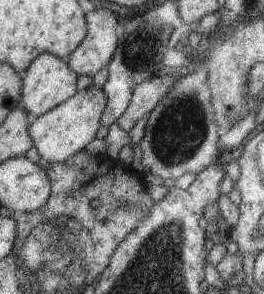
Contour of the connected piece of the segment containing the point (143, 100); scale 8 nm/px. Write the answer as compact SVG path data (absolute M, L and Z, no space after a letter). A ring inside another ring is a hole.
M162 75L138 83L133 88L126 110L115 122L118 128L124 133L128 133L136 121L154 109L154 105L168 93L168 89L174 85L174 81L178 81L174 75Z

